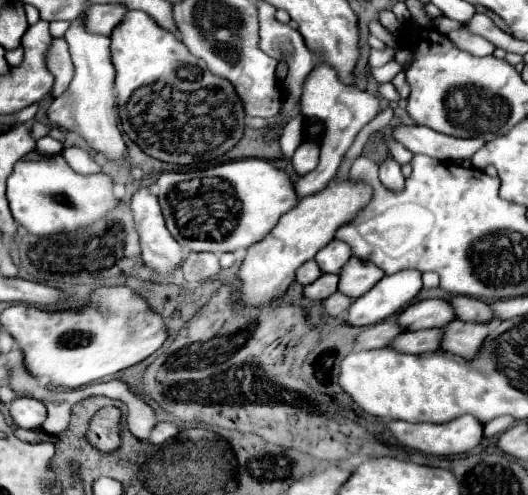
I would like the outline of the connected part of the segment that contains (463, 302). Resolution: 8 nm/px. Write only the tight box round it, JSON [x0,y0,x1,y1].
[449,297,493,323]

